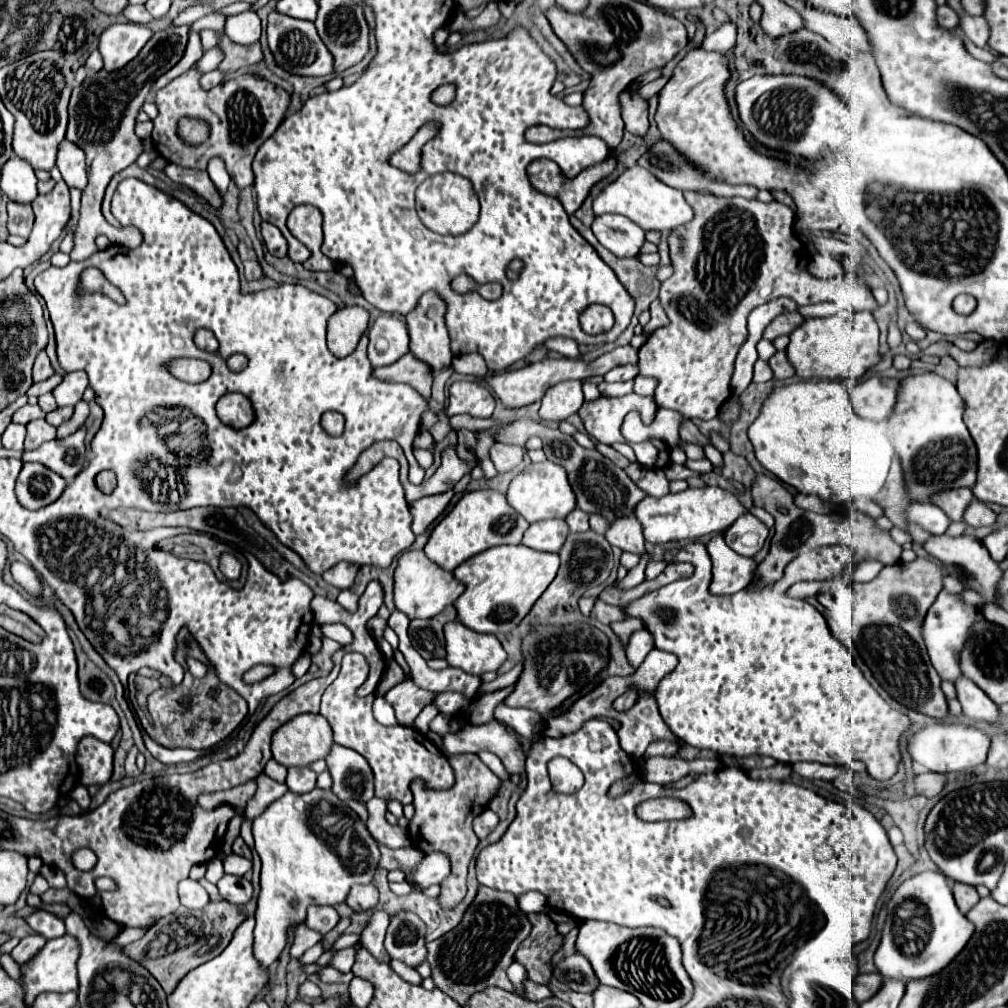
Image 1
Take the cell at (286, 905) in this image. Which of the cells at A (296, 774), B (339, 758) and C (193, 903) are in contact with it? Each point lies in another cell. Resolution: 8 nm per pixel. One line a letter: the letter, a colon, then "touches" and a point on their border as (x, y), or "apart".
A: touches (301, 793)
B: touches (337, 796)
C: apart

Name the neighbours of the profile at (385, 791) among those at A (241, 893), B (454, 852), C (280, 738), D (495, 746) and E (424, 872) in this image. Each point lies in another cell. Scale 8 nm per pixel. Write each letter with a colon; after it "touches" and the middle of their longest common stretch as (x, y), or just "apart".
A: apart
B: touches (432, 789)
C: touches (329, 725)
D: touches (443, 752)
E: apart

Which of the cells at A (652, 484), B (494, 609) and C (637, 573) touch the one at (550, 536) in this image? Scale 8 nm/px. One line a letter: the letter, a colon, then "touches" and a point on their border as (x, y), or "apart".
A: apart
B: touches (538, 549)
C: apart

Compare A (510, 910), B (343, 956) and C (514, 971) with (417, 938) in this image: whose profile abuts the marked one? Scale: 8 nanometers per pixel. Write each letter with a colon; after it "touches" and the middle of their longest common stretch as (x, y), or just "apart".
A: touches (426, 951)
B: apart
C: apart

